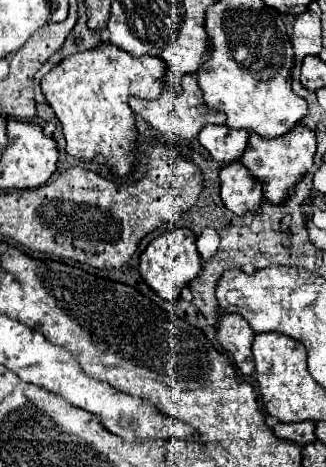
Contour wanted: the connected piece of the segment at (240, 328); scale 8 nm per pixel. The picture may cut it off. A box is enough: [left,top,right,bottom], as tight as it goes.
[217,315,254,375]

